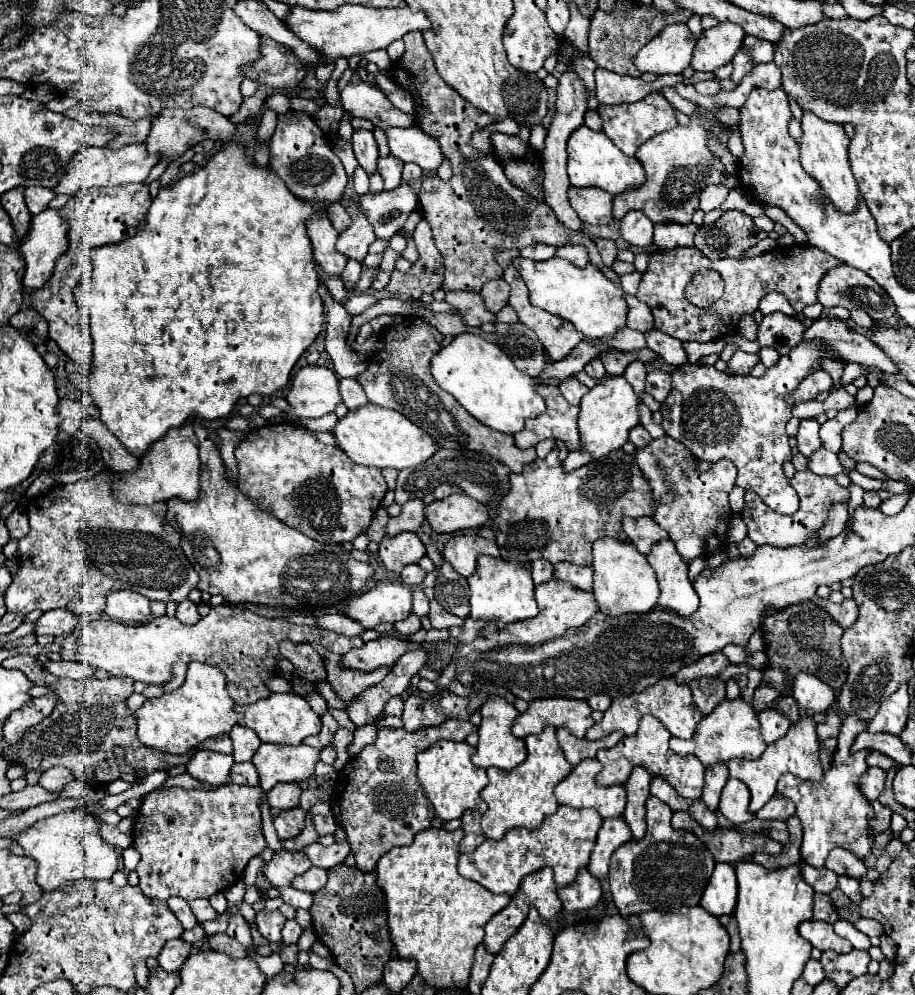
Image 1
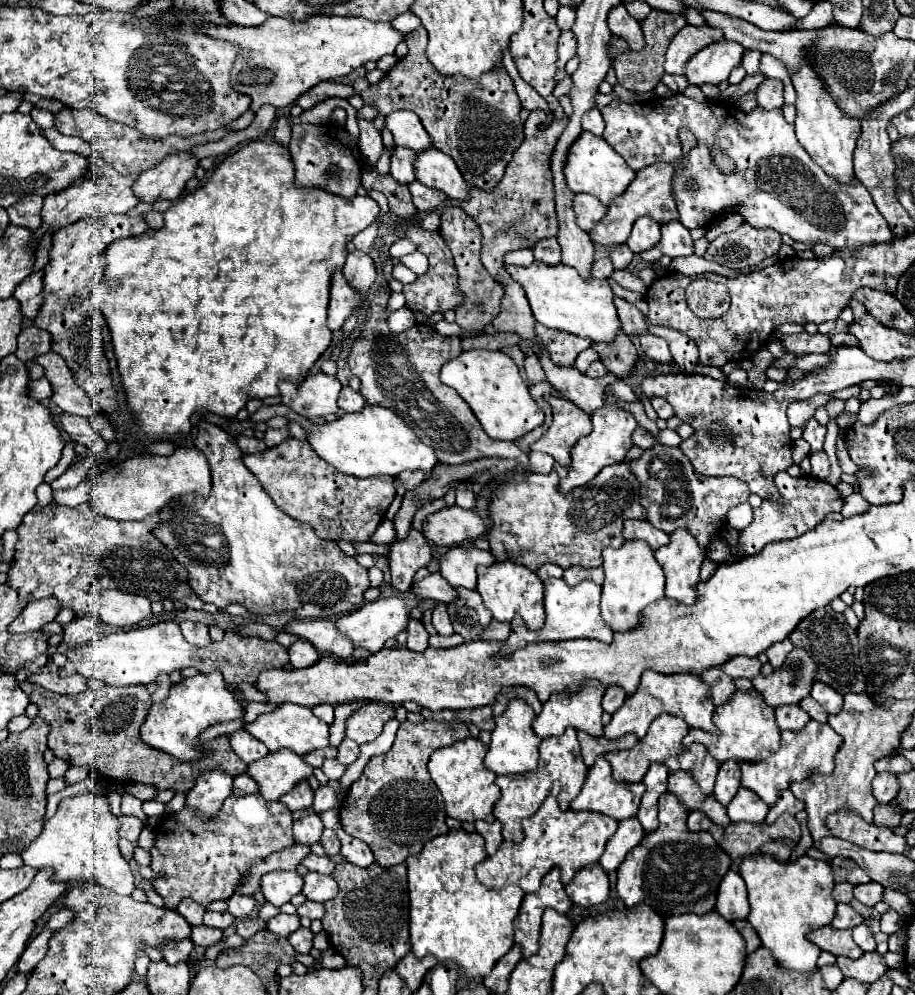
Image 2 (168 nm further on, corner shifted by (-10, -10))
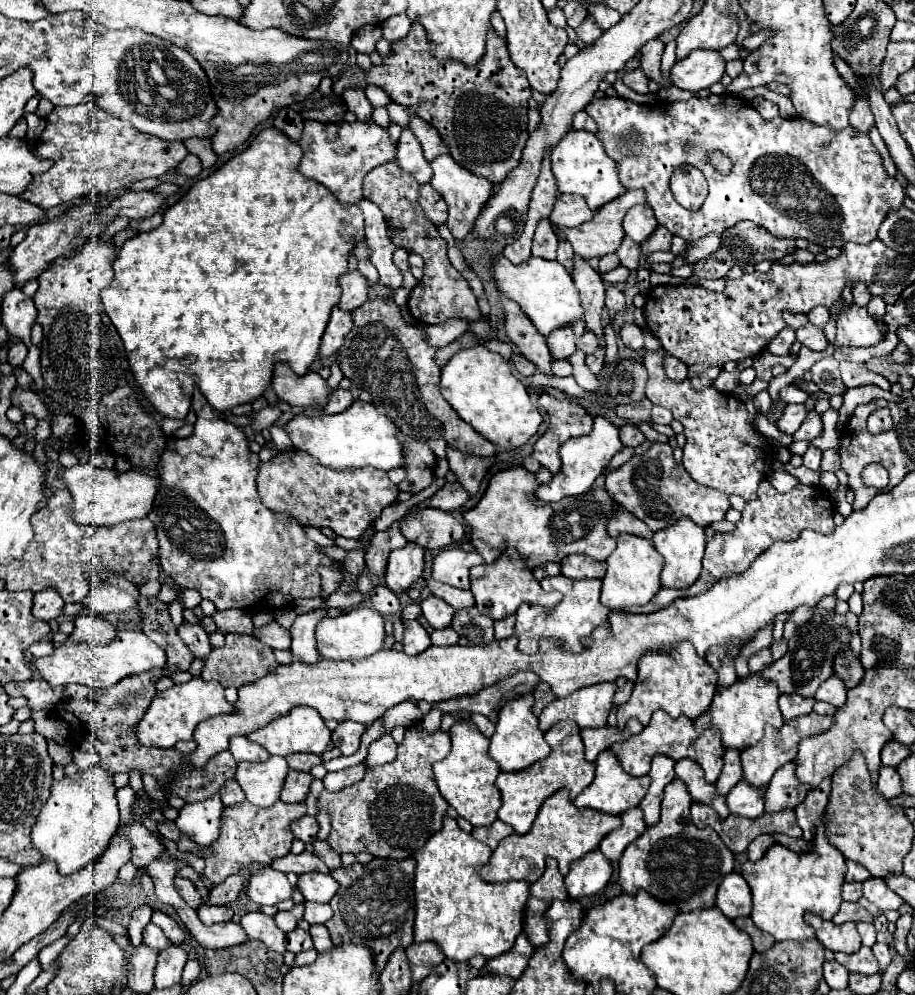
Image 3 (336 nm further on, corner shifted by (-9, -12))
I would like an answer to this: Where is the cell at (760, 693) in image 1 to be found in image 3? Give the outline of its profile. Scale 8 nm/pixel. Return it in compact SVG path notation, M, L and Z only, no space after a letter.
M834 614L834 618L810 618L804 626L812 626L812 628L798 628L796 636L788 642L788 652L772 662L766 670L760 672L762 678L766 680L772 680L778 684L778 690L780 694L794 694L798 692L800 696L806 696L806 698L812 698L814 692L818 690L818 686L828 680L832 676L832 658L838 650L844 650L850 642L850 634L856 632L858 628L858 616L854 614L846 614L846 616L840 616L840 614Z

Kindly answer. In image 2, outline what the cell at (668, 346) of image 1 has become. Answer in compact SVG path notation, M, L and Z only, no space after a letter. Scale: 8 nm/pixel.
M643 334L643 336L639 336L639 342L641 342L641 350L645 356L649 356L661 364L671 364L673 358L671 358L671 352L669 352L669 346L665 340L661 340L653 334Z

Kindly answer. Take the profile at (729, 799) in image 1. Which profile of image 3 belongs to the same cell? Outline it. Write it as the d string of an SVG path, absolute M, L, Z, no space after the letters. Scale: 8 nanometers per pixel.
M738 782L726 796L730 814L744 818L758 818L764 814L762 790L754 790L748 782Z

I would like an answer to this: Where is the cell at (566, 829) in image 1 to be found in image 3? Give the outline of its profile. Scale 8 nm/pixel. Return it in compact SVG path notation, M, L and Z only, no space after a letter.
M560 790L544 802L530 832L524 836L510 834L508 838L504 838L498 844L496 852L492 854L490 862L482 864L478 868L478 874L488 884L502 884L502 882L510 882L510 880L526 880L528 884L532 884L544 872L546 858L552 856L558 860L560 872L566 876L572 862L598 850L600 840L618 826L620 826L620 816L598 814L598 810L576 808L568 798L568 790Z

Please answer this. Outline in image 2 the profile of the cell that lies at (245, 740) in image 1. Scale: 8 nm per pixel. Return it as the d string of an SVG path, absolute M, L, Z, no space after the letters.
M245 730L233 732L233 734L229 736L229 740L231 740L233 752L235 752L245 764L251 764L251 762L255 762L255 760L259 760L259 758L263 758L263 756L269 754L269 750L267 750L257 738L253 738L253 736L251 736L249 732L245 732Z

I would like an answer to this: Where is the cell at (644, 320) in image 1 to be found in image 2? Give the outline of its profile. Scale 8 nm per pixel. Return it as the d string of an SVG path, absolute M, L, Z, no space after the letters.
M615 296L615 308L617 308L617 316L621 320L621 328L623 328L625 334L639 336L639 334L647 332L645 318L643 318L643 314L633 304L629 304L627 300Z

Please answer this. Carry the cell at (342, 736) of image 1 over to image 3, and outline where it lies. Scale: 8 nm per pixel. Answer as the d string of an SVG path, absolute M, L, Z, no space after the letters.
M402 702L402 704L398 704L398 706L388 708L378 720L382 722L384 730L390 732L390 730L396 728L396 726L406 726L406 728L408 728L408 726L420 722L420 720L422 720L422 714L420 714L420 710L418 710L416 704L412 704L412 702Z

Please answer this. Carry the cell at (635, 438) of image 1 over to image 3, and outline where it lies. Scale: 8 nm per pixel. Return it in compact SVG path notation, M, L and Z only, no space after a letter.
M626 424L626 426L620 428L620 438L622 438L624 446L640 446L640 444L646 442L644 434L636 426L632 426L632 424Z

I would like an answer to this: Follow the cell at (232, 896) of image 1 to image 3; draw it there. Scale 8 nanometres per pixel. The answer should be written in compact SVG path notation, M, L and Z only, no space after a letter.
M248 912L242 920L240 926L248 934L250 940L262 940L270 950L284 954L284 932L276 926L272 916L266 916L262 912Z

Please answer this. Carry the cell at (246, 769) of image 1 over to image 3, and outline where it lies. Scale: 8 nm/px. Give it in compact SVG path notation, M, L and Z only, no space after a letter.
M228 780L228 782L220 788L220 796L222 796L224 806L234 806L234 804L246 800L246 794L242 792L242 788L240 788L240 784L238 784L236 780Z

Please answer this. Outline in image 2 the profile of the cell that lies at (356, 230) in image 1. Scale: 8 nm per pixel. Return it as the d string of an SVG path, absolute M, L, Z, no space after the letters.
M351 252L347 256L347 262L343 266L343 276L345 280L351 284L351 288L359 294L367 294L377 278L377 272L375 272L375 264L371 260L369 254L365 252Z

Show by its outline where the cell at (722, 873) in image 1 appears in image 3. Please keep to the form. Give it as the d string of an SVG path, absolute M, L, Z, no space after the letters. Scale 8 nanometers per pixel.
M730 872L724 876L722 884L718 886L716 906L730 920L740 918L740 916L750 916L750 910L752 910L750 888L738 872Z

